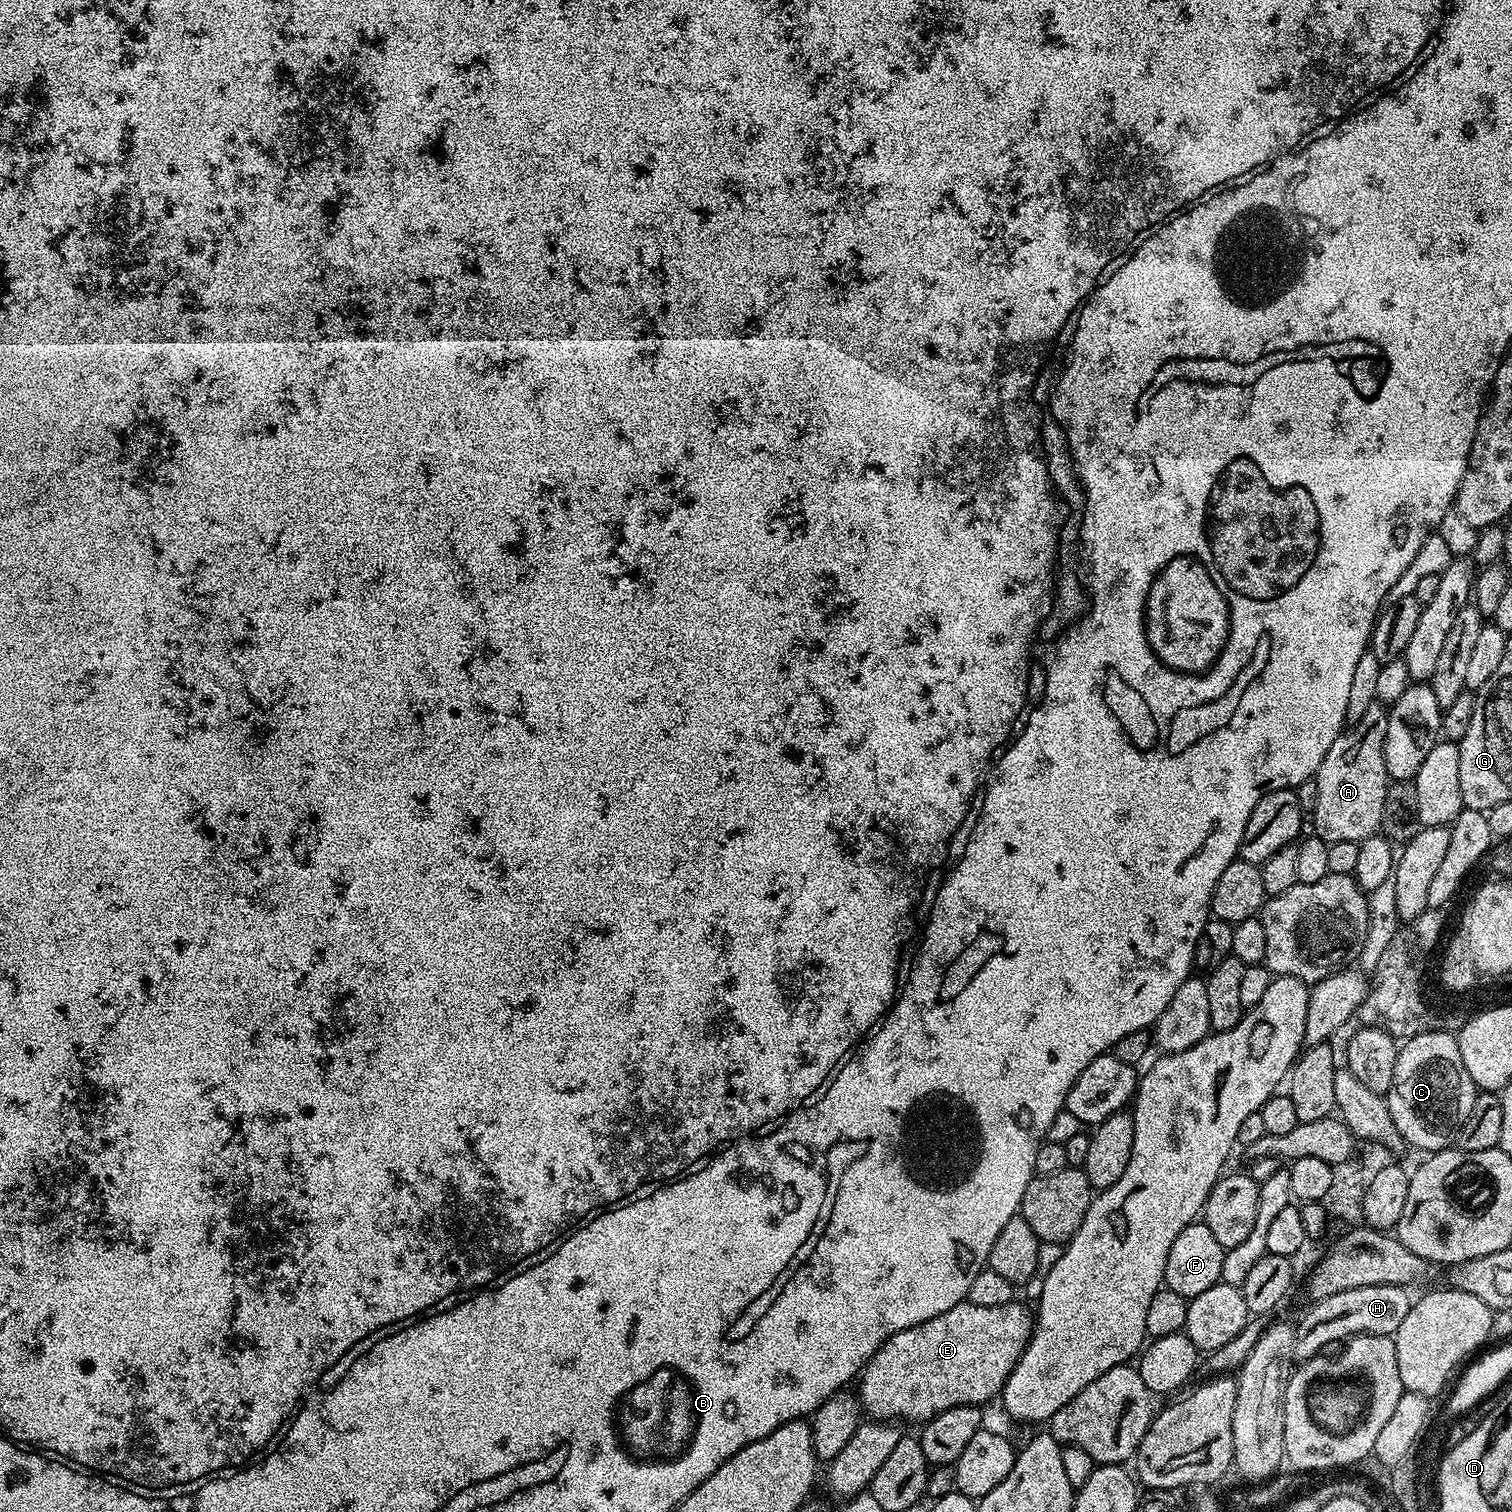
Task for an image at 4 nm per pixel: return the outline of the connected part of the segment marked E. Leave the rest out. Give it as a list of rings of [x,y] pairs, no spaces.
[[[967,1302],[930,1318],[913,1328],[894,1334],[868,1359],[859,1377],[858,1395],[865,1413],[876,1422],[904,1420],[933,1420],[954,1406],[975,1404],[984,1406],[987,1400],[1001,1395],[1016,1363],[1022,1358],[1034,1331],[1034,1316],[1019,1302],[1006,1306],[974,1306]]]

